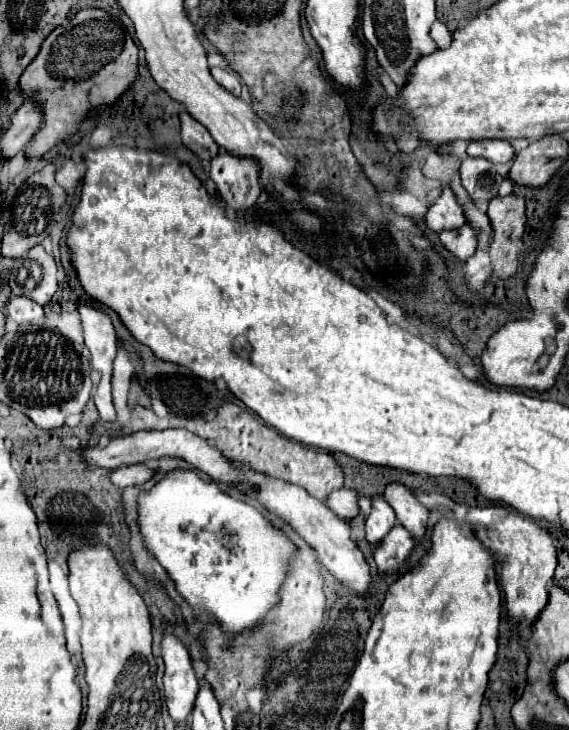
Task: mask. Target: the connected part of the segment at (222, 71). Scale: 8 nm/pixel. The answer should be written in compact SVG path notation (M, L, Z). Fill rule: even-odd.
M210 68L210 74L214 76L214 80L226 88L230 94L234 96L240 96L240 76L234 74L232 70L228 68Z

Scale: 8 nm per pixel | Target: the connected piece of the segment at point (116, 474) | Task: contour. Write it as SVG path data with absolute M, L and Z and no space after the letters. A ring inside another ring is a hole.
M134 464L134 466L120 466L110 472L110 482L118 486L120 490L126 486L140 486L152 478L152 470L146 468L144 464Z

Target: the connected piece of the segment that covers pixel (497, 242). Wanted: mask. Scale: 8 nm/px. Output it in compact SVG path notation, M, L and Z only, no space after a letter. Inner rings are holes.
M514 194L492 198L486 214L494 230L490 246L492 270L498 278L506 280L516 272L518 258L524 250L522 234L526 230L526 214L522 198L514 198Z

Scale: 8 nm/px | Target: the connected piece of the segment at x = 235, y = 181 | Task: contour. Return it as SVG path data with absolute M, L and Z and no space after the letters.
M218 154L212 160L210 178L226 208L240 212L256 204L262 192L256 168L254 160L234 158L232 154Z

